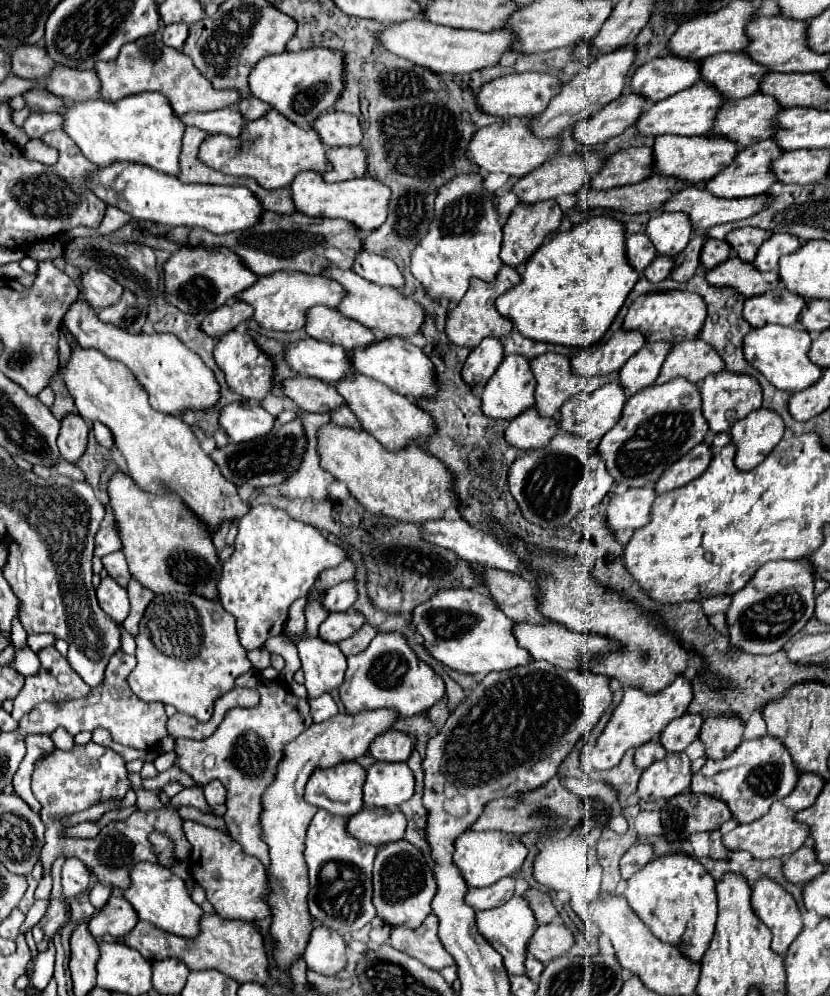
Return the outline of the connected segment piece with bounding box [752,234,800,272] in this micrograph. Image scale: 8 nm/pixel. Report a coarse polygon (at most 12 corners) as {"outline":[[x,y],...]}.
{"outline":[[772,234],[756,252],[754,268],[776,270],[780,256],[800,248],[792,234]]}

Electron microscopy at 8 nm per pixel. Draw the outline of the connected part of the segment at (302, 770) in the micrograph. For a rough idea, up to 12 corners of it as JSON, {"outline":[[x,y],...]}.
{"outline":[[336,714],[286,744],[262,794],[276,968],[310,940],[302,790],[356,760],[396,718]]}

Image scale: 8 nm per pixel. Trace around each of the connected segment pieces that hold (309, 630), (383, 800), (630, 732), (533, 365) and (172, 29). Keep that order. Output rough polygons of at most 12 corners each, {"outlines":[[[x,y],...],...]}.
{"outlines":[[[322,598],[306,604],[306,636],[318,636],[328,616]],[[374,762],[366,808],[396,808],[412,798],[404,762]],[[686,678],[664,694],[624,690],[582,766],[614,768],[686,714]],[[562,354],[530,362],[536,378],[534,406],[556,418],[562,404],[594,392],[610,378],[572,376]],[[186,24],[164,28],[164,44],[182,50],[188,38]]]}

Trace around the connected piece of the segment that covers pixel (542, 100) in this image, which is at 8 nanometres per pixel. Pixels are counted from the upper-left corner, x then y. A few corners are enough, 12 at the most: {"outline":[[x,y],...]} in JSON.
{"outline":[[508,74],[476,94],[480,112],[542,114],[562,84],[550,74]]}

